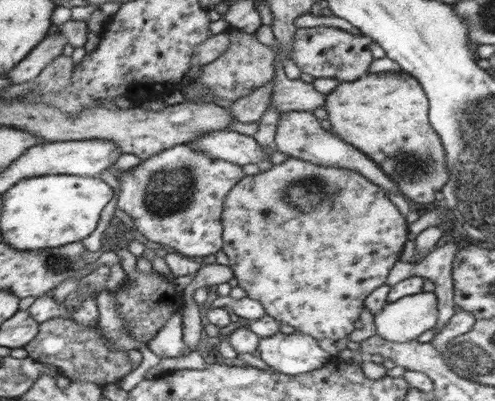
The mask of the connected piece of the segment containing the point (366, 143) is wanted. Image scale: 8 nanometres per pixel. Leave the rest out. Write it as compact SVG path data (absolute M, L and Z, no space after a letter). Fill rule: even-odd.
M406 72L366 73L363 77L339 84L325 95L323 108L326 110L326 123L338 137L346 137L350 145L372 158L387 177L397 183L400 194L407 201L414 203L430 203L434 199L434 191L440 192L442 186L449 181L449 171L446 169L445 150L438 134L426 121L426 96L422 85Z

